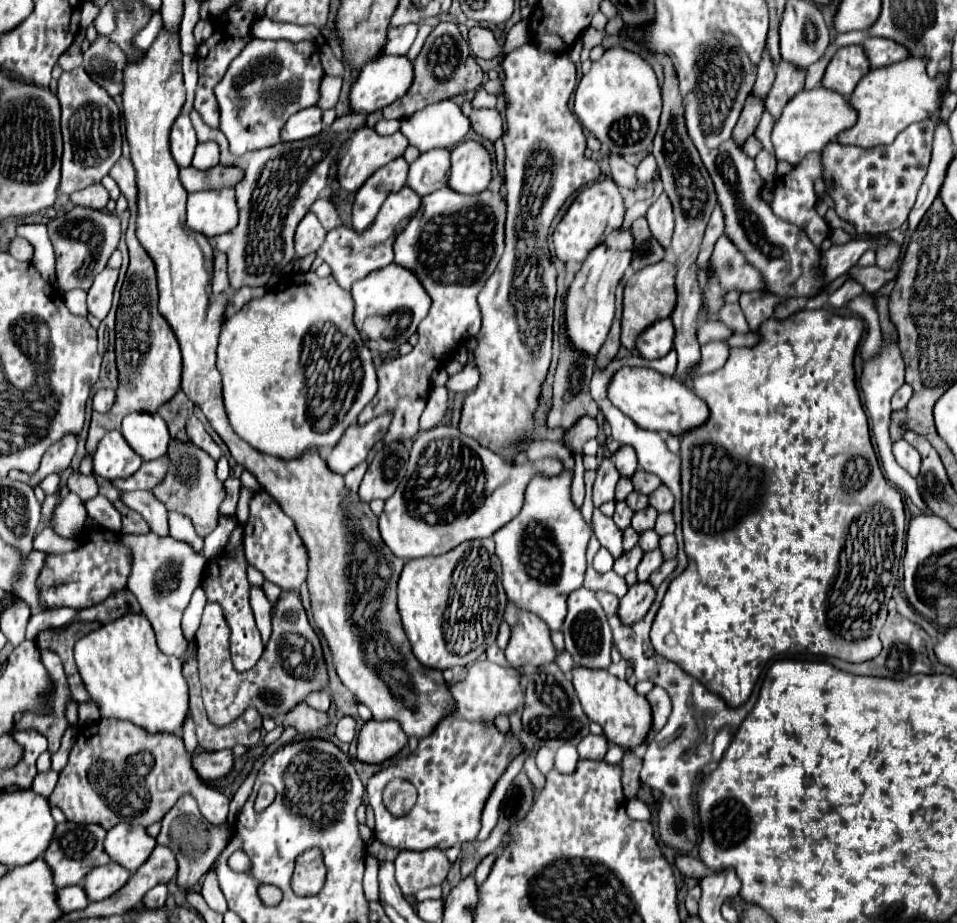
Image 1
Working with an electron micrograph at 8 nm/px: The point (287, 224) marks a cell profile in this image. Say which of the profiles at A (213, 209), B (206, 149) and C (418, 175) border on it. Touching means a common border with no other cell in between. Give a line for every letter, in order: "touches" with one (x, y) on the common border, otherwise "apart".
A: touches (238, 217)
B: touches (219, 152)
C: apart

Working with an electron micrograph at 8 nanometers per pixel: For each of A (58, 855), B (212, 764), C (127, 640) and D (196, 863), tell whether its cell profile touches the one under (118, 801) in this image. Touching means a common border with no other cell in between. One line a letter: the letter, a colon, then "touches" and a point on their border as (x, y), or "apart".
A: touches (87, 823)
B: touches (194, 770)
C: touches (140, 725)
D: touches (198, 809)

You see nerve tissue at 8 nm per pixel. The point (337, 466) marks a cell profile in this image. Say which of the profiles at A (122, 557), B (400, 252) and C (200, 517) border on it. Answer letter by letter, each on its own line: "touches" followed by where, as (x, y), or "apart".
A: apart
B: touches (385, 433)
C: apart

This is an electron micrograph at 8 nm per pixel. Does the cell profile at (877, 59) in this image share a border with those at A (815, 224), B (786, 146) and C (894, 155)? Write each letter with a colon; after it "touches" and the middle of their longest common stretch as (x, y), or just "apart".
A: apart
B: apart
C: apart

